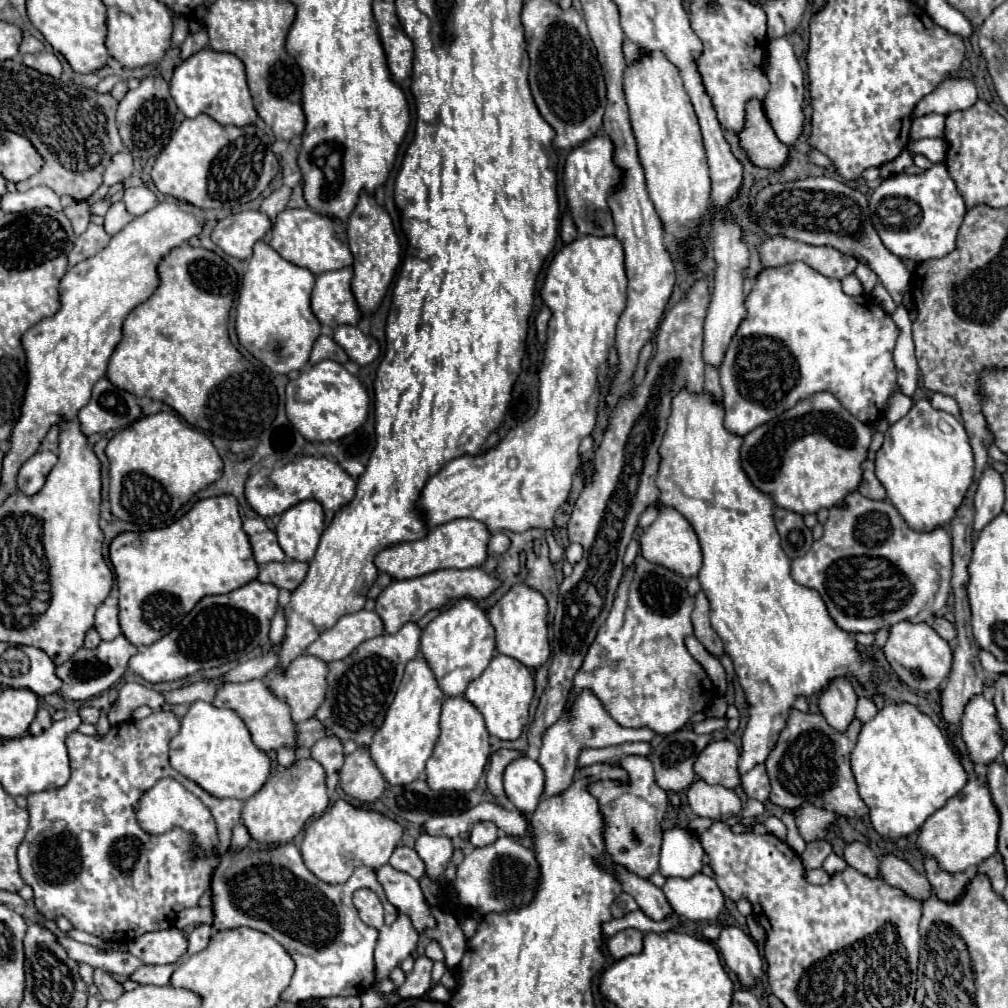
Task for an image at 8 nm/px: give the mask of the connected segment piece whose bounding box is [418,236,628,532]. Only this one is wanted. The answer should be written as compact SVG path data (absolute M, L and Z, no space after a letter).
M580 236L576 242L564 246L556 256L554 260L550 262L550 268L548 268L548 274L546 274L546 280L544 280L544 286L542 286L542 292L540 296L544 298L546 306L552 310L552 320L550 320L550 326L548 326L548 346L546 346L546 352L544 352L544 362L542 362L542 368L538 372L538 378L540 378L540 386L538 386L538 410L536 414L526 420L524 424L518 424L516 428L512 428L506 438L492 450L486 450L482 452L480 456L462 456L462 458L456 458L452 462L448 462L436 476L432 476L426 484L426 488L422 490L422 496L418 500L418 508L424 512L426 516L426 522L428 526L438 526L438 524L446 524L450 520L456 520L456 518L474 518L474 520L480 520L484 522L490 532L498 532L498 530L510 530L510 532L524 532L524 530L530 530L530 528L550 528L554 530L554 514L556 510L566 502L568 494L570 494L570 486L572 486L572 478L574 474L580 470L582 466L582 458L580 458L580 440L584 436L590 436L592 430L596 428L596 408L598 408L598 402L600 402L600 388L602 388L602 380L598 378L598 370L600 370L600 376L606 378L608 374L608 350L614 346L614 338L616 338L616 322L624 310L624 304L626 304L626 270L624 270L624 250L622 250L622 244L618 242L618 238L614 236L606 236L606 238L596 238L596 236Z

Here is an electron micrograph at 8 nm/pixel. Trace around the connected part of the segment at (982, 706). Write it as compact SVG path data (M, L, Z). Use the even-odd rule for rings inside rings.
M982 694L972 696L960 720L960 734L966 742L968 756L976 764L988 764L1004 750L1002 726L996 718L996 708Z

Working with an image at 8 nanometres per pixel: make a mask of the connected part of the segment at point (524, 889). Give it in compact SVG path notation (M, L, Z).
M500 836L494 844L484 848L474 848L456 868L456 878L452 888L456 892L458 904L486 916L486 912L504 912L510 908L520 908L534 898L538 886L538 862L534 860L532 848L514 842L508 836Z

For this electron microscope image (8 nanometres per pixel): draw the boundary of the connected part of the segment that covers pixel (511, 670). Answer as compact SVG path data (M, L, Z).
M496 654L488 668L482 672L482 676L468 684L464 698L472 702L478 712L486 720L486 728L490 736L496 736L500 740L516 740L520 738L526 722L528 722L528 708L534 696L534 676L532 670L528 670L524 664L510 656Z

